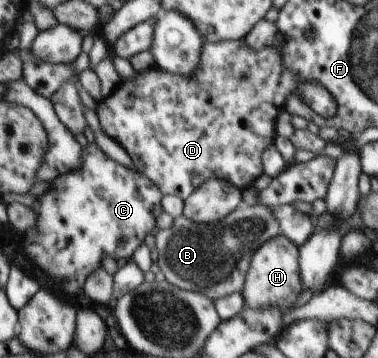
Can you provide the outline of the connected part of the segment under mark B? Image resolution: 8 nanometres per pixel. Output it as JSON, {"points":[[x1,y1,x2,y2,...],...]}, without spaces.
{"points":[[263,204,239,205,218,223,193,222,181,215,169,229,157,232,154,260,173,287,203,293,209,300,241,293,253,255,261,245,281,234,271,209]]}

